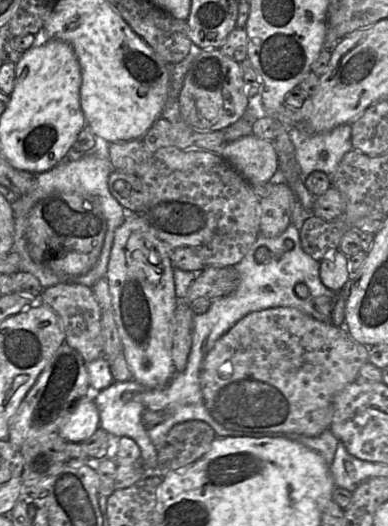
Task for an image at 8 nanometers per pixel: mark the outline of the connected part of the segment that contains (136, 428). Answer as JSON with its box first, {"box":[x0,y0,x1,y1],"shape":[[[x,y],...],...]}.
{"box":[92,379,158,470],"shape":[[[133,379],[126,382],[114,381],[104,390],[93,392],[92,396],[99,411],[100,428],[117,437],[132,438],[140,447],[140,458],[145,468],[154,470],[158,467],[158,451],[150,439],[148,430],[142,423],[142,415],[145,411],[152,410],[145,410],[146,407],[142,407],[142,402],[133,400],[136,393],[142,393],[145,390],[150,390],[150,388],[145,387]]]}

